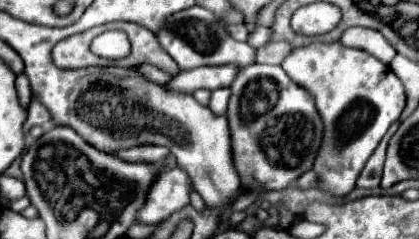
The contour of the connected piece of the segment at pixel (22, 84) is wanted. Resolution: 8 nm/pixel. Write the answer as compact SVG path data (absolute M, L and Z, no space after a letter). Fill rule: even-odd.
M25 73L17 75L17 93L19 93L19 99L23 101L23 105L27 105L27 101L31 99L31 89L29 89L29 81L27 81Z

